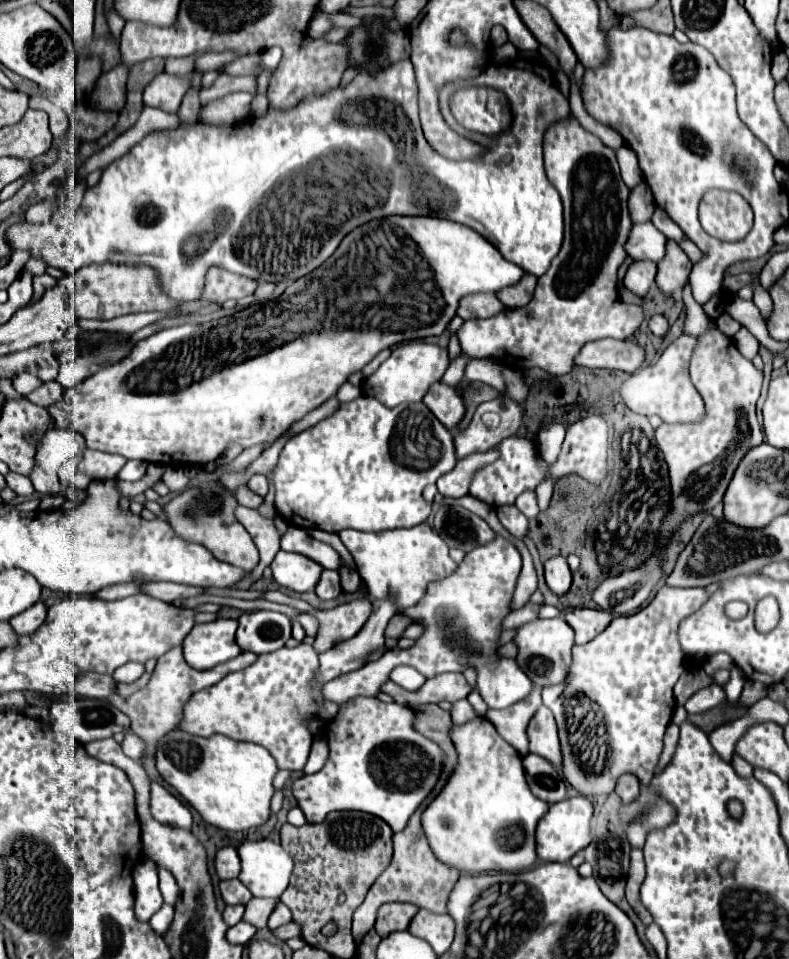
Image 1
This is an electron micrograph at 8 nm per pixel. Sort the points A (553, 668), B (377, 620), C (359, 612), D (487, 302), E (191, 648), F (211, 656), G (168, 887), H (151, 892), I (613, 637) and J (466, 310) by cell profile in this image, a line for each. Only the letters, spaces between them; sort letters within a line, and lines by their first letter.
A
B
C
D J
E F
G
H
I

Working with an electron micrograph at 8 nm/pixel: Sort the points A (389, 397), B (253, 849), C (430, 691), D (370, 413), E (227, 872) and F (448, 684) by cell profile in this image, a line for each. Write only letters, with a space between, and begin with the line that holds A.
A
B
C F
D
E

